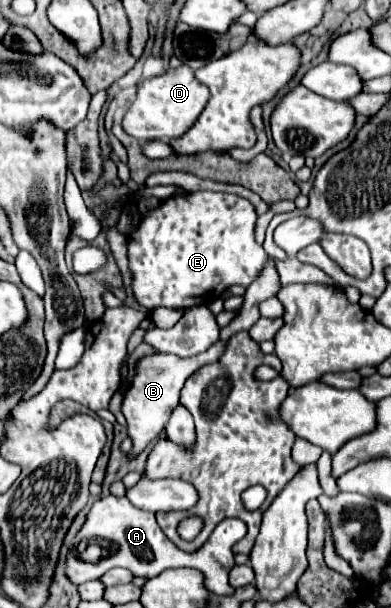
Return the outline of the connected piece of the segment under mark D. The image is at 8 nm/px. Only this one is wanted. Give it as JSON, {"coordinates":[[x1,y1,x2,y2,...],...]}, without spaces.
{"coordinates":[[189,66,171,68,163,76,145,80,137,86,137,98,125,112,123,128,127,134,141,142,181,138,199,118,209,100,209,90,203,86]]}

